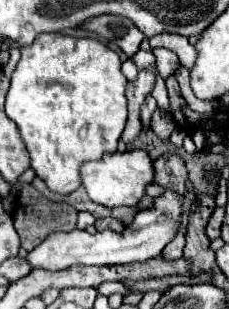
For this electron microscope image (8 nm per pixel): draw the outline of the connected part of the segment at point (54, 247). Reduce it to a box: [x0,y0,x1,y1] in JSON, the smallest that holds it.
[27,194,183,270]

